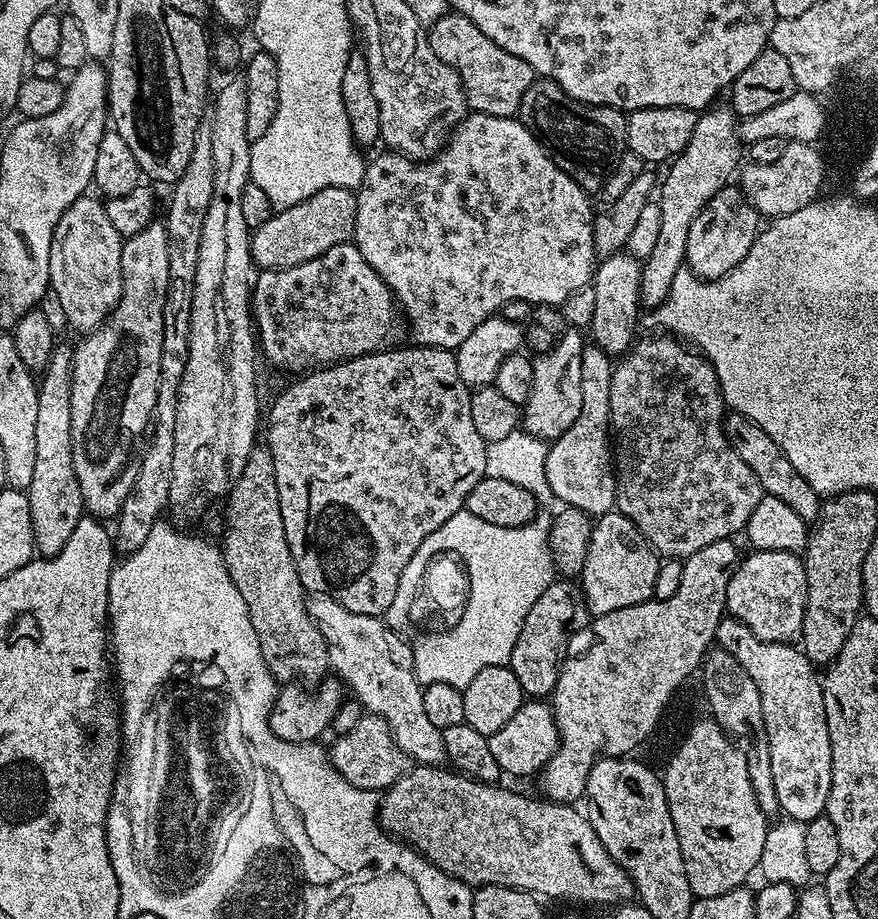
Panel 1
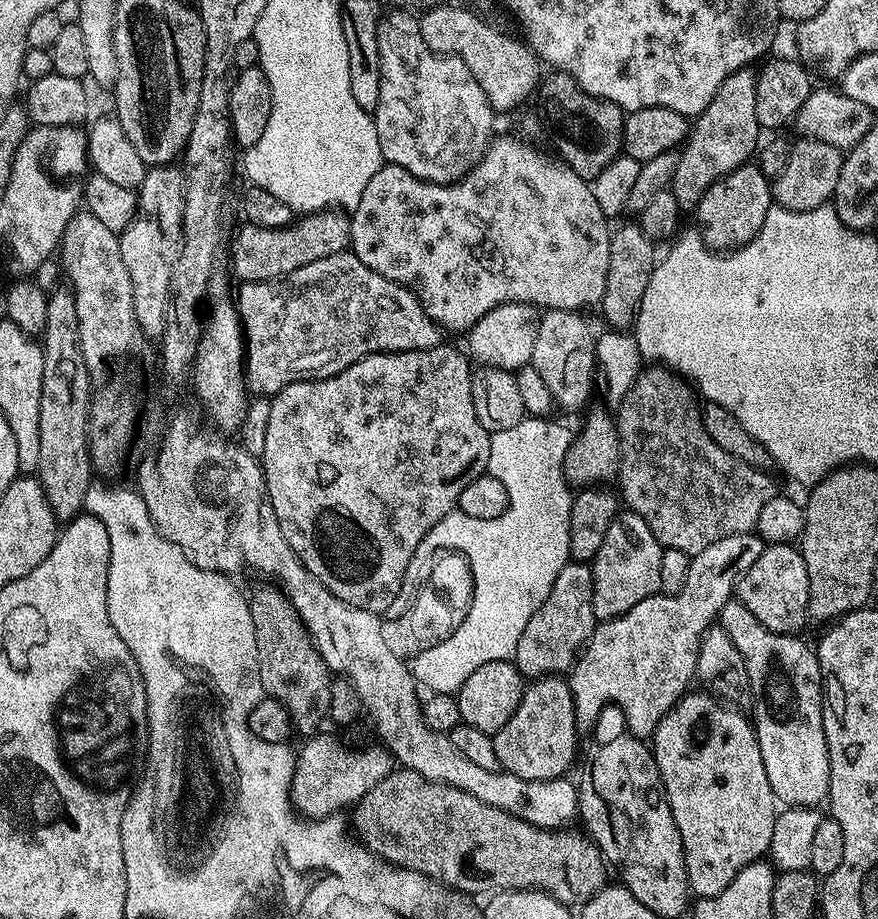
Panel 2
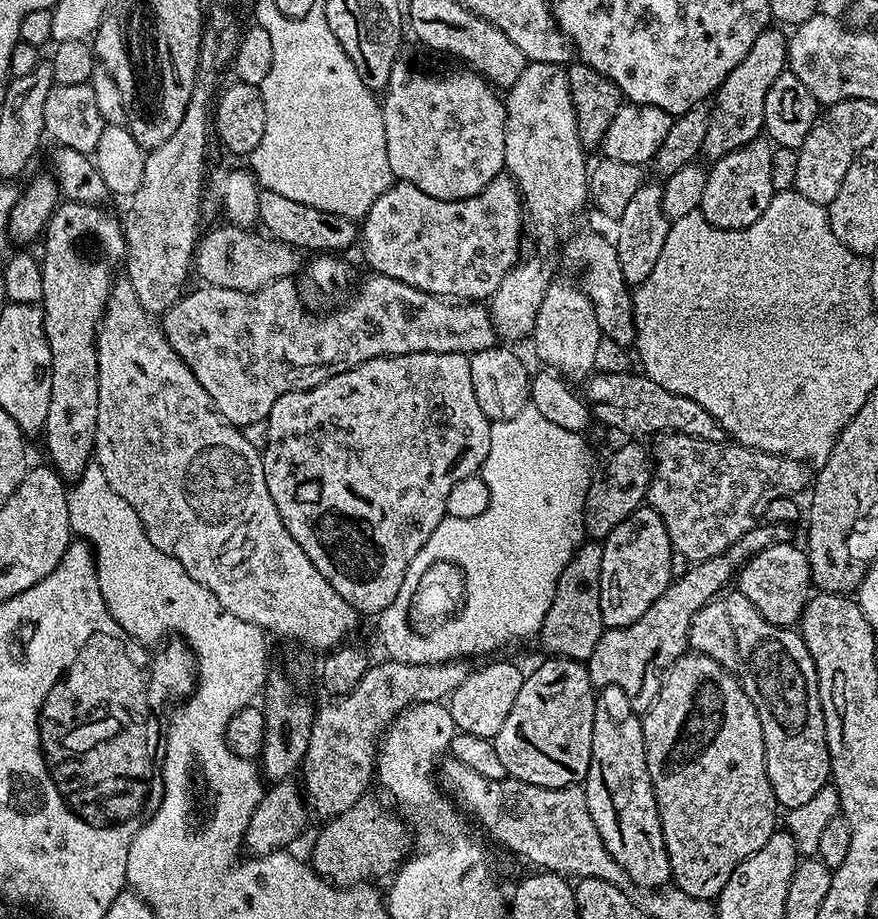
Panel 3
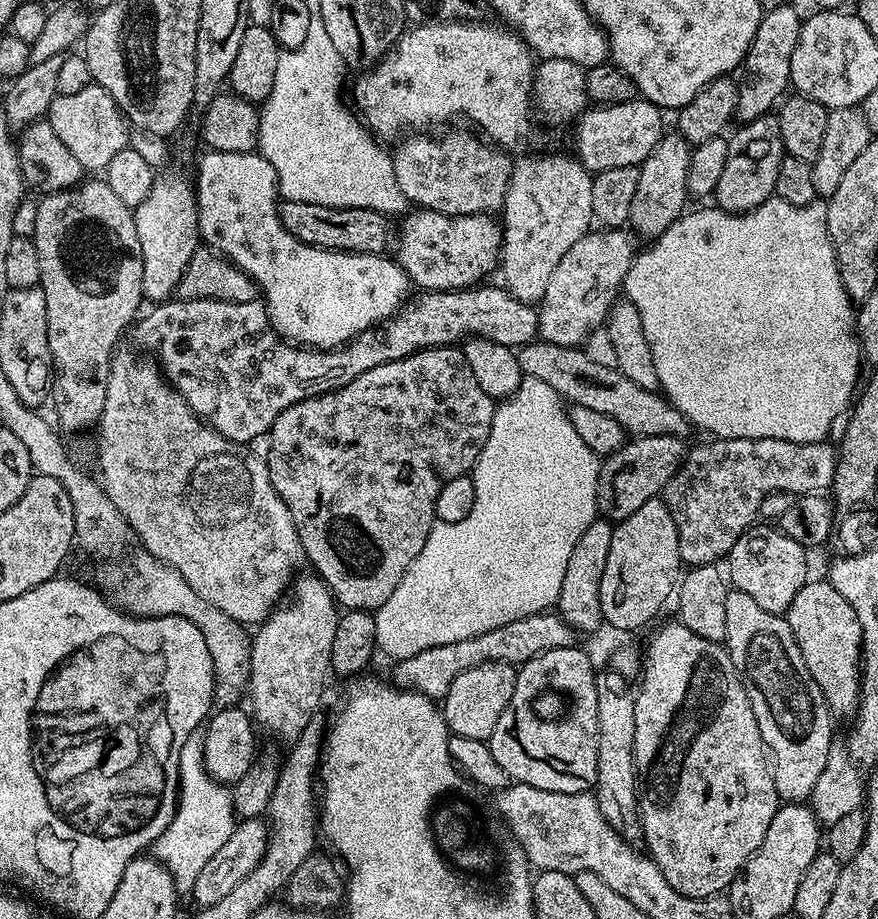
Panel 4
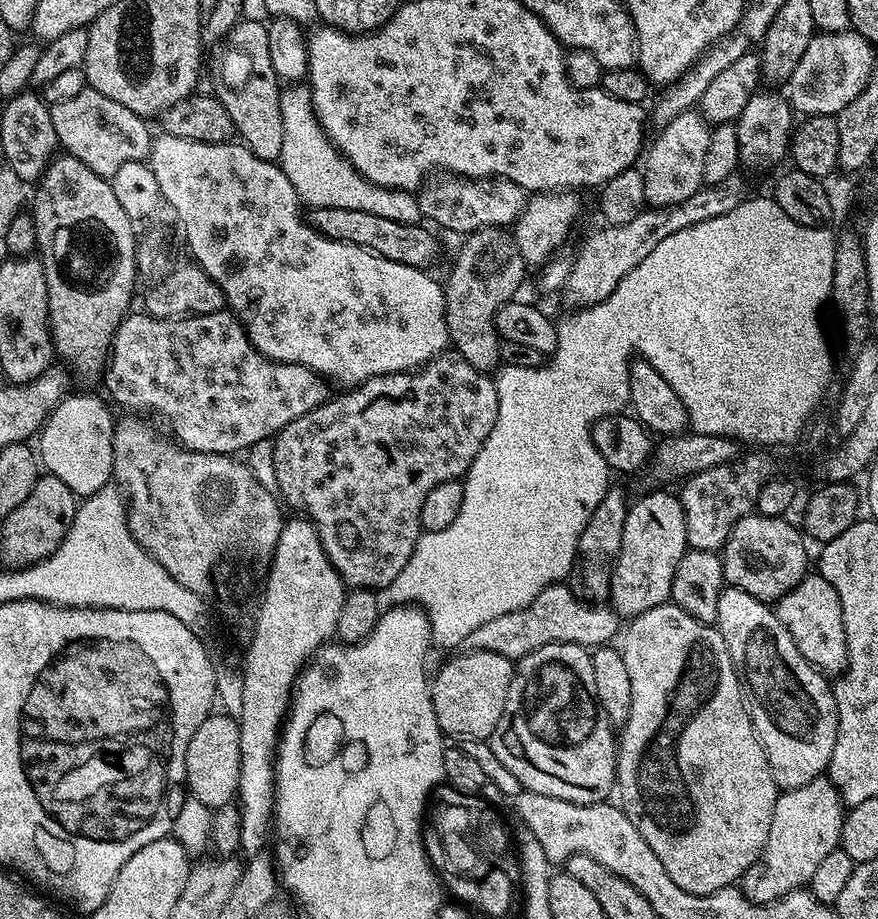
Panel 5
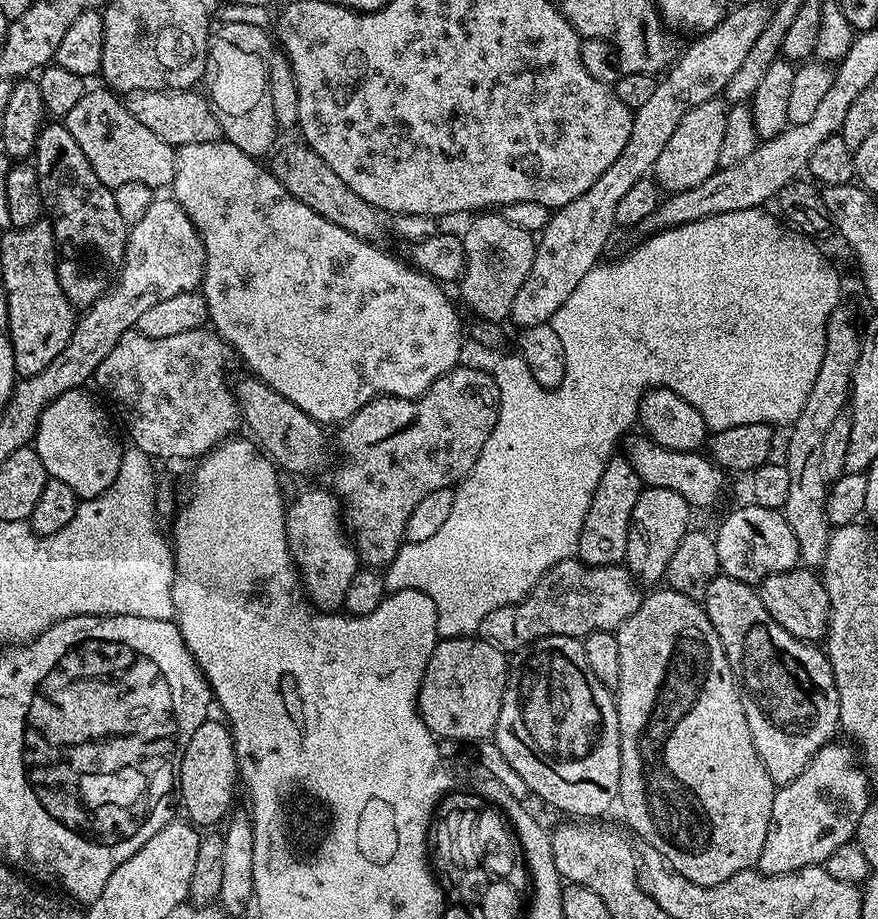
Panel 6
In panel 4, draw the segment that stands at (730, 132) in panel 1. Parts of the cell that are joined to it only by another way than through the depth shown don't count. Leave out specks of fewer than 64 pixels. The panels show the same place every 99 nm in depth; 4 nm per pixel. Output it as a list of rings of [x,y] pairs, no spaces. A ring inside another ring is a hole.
[[[788,2],[777,8],[767,9],[761,15],[760,25],[748,48],[748,55],[744,57],[744,77],[739,77],[738,80],[738,106],[735,115],[737,121],[757,120],[759,116],[771,113],[789,91],[792,79],[790,58],[794,54],[794,46],[798,46],[801,23],[802,16]]]

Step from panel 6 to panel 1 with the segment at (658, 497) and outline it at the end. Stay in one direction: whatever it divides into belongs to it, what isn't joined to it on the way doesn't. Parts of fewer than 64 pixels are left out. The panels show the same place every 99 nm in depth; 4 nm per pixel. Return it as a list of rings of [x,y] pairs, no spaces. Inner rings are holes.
[[[610,511],[593,523],[586,562],[580,571],[578,583],[584,589],[584,601],[593,617],[605,616],[626,606],[653,599],[655,579],[662,560],[646,537],[618,511]]]

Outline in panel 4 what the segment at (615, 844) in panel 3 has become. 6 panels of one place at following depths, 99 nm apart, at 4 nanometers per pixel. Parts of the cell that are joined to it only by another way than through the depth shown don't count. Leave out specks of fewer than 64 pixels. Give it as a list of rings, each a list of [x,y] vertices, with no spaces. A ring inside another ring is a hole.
[[[605,667],[596,673],[596,689],[598,690],[598,778],[594,795],[602,814],[616,828],[617,832],[629,842],[641,839],[640,810],[638,807],[638,781],[636,779],[636,763],[632,757],[634,750],[634,706],[636,692],[629,677],[618,674],[611,668]]]

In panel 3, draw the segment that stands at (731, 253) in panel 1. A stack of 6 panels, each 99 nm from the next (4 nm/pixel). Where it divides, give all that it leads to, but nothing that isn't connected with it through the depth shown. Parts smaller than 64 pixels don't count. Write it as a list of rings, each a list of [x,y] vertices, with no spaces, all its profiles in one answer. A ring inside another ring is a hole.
[[[757,138],[714,161],[708,168],[706,191],[702,193],[699,210],[706,222],[722,230],[742,230],[754,226],[766,214],[766,206],[770,206],[774,195],[770,182],[772,150],[773,145],[767,139]]]

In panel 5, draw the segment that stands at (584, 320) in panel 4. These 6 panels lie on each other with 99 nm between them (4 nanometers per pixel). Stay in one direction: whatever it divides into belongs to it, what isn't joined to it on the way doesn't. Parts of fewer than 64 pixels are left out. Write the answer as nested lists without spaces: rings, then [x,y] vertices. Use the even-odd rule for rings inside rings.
[[[737,174],[717,184],[705,184],[703,188],[690,194],[686,202],[665,208],[648,206],[638,214],[638,218],[633,218],[630,222],[608,224],[598,229],[581,246],[580,253],[574,256],[562,296],[576,304],[572,306],[577,309],[602,302],[612,293],[614,286],[618,286],[618,282],[622,282],[622,278],[626,278],[626,274],[630,274],[630,270],[634,270],[634,266],[638,266],[638,262],[642,262],[642,258],[646,258],[646,254],[650,254],[650,250],[654,250],[654,246],[662,242],[662,238],[670,238],[670,234],[678,234],[678,230],[686,230],[686,226],[698,226],[698,222],[730,214],[730,210],[734,210],[734,206],[738,206],[746,198],[742,176]]]

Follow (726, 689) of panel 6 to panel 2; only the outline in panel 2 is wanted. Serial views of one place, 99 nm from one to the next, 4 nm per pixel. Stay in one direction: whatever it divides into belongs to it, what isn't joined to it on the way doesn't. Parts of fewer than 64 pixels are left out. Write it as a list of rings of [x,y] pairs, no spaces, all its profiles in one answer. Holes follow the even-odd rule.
[[[689,691],[676,701],[676,705],[660,719],[660,724],[650,740],[650,751],[656,762],[656,769],[660,772],[660,782],[664,790],[664,799],[667,800],[674,822],[678,826],[680,841],[684,847],[684,869],[688,875],[688,887],[697,897],[717,896],[739,874],[747,864],[753,864],[767,853],[768,846],[772,841],[772,830],[778,815],[778,801],[772,792],[770,782],[766,778],[766,772],[762,766],[762,754],[756,741],[756,729],[753,721],[743,716],[741,709],[729,706],[721,702],[717,697],[707,691]]]

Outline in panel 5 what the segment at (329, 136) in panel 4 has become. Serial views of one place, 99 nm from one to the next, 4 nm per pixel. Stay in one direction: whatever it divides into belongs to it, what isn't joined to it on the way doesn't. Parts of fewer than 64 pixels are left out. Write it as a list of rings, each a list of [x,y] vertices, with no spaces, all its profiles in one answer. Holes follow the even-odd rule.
[[[292,86],[280,94],[282,114],[282,154],[280,169],[290,178],[290,186],[309,209],[341,208],[363,210],[366,214],[379,214],[393,222],[421,223],[420,201],[411,192],[383,188],[370,182],[353,164],[337,152],[320,128],[312,109],[312,94],[304,86]]]

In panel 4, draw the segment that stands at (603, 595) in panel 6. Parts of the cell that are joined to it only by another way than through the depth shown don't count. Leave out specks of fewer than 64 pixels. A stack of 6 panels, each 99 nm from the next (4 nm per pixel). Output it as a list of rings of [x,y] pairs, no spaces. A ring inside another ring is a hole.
[[[555,611],[539,612],[530,618],[522,618],[518,622],[506,622],[506,626],[498,626],[494,630],[486,630],[486,634],[478,634],[478,638],[466,638],[462,642],[446,642],[446,646],[430,646],[418,654],[405,660],[395,661],[391,679],[395,687],[409,692],[420,692],[429,701],[443,701],[446,690],[454,683],[454,678],[466,670],[474,670],[474,666],[502,662],[519,666],[536,656],[550,650],[575,648],[578,634]]]

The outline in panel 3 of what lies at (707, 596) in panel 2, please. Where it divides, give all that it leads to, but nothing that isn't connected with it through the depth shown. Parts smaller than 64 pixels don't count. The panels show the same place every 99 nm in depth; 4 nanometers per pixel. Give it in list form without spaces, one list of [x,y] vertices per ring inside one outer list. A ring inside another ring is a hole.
[[[757,524],[722,554],[693,563],[686,574],[673,579],[662,598],[658,598],[658,602],[654,602],[654,606],[650,606],[650,610],[646,610],[646,614],[642,614],[638,622],[625,628],[605,630],[602,638],[598,638],[598,646],[594,646],[594,654],[590,654],[586,662],[593,689],[599,690],[611,684],[618,686],[618,690],[622,690],[622,694],[630,698],[636,712],[647,712],[664,685],[668,669],[679,656],[689,651],[688,635],[694,614],[711,600],[717,599],[729,587],[727,584],[731,580],[733,583],[745,560],[764,548],[793,543],[792,531],[794,528],[791,524]]]

